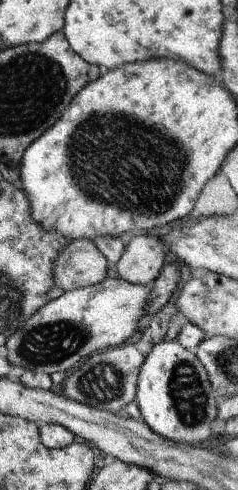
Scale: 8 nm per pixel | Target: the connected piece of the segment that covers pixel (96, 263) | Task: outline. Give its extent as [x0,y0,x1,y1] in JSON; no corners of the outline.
[55,239,107,292]

